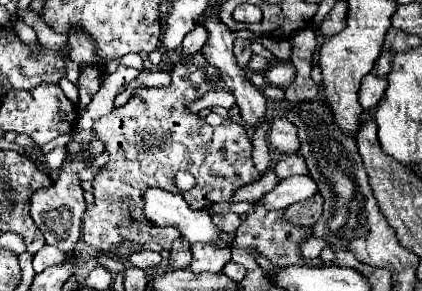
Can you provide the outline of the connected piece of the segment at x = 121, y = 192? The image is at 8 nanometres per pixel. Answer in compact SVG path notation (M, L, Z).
M196 52L196 54L180 58L172 66L170 78L172 78L172 82L162 88L138 88L136 94L124 106L114 108L108 116L102 116L100 120L94 122L94 136L98 140L102 140L106 150L110 152L108 164L102 168L102 172L92 182L96 200L92 206L86 208L86 212L82 216L82 238L86 244L94 246L96 250L110 252L112 246L120 246L122 240L132 240L138 244L158 242L158 244L162 244L164 250L170 250L172 242L180 236L180 232L176 228L160 228L160 226L150 224L142 212L140 192L146 186L158 186L168 192L174 192L174 174L178 170L186 170L196 178L194 188L188 192L182 192L184 200L194 210L202 210L206 206L206 202L210 202L210 204L230 202L238 188L258 182L262 178L262 174L256 170L256 166L252 162L252 142L250 142L250 136L244 126L240 126L238 122L228 118L226 124L220 124L214 128L198 114L188 112L192 102L202 98L208 90L216 88L216 82L220 80L218 68L210 66L210 62L206 62L206 58L202 58L202 54Z

